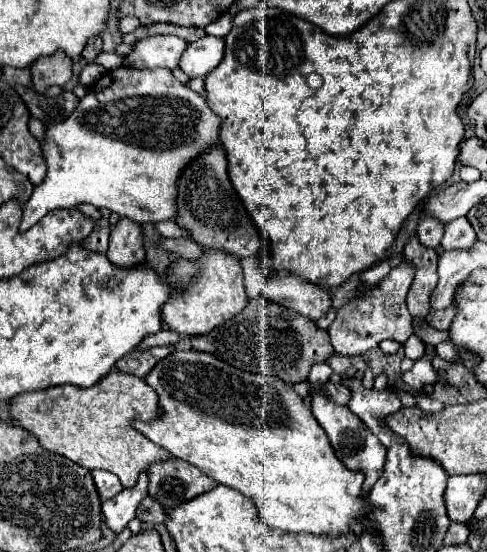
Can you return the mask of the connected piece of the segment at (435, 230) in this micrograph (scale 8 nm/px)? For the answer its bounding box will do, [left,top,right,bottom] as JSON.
[417,218,443,248]

